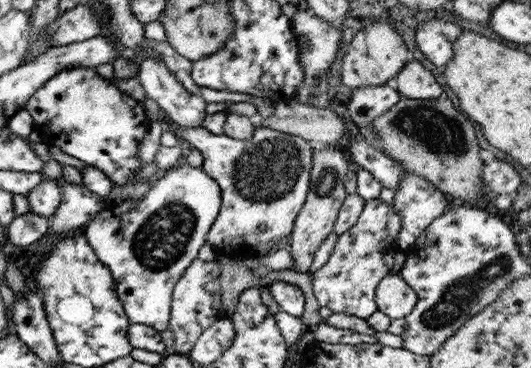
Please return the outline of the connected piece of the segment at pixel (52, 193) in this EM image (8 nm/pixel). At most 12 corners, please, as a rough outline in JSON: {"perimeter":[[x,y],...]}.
{"perimeter":[[43,179],[25,194],[29,213],[52,218],[60,203],[56,179]]}

